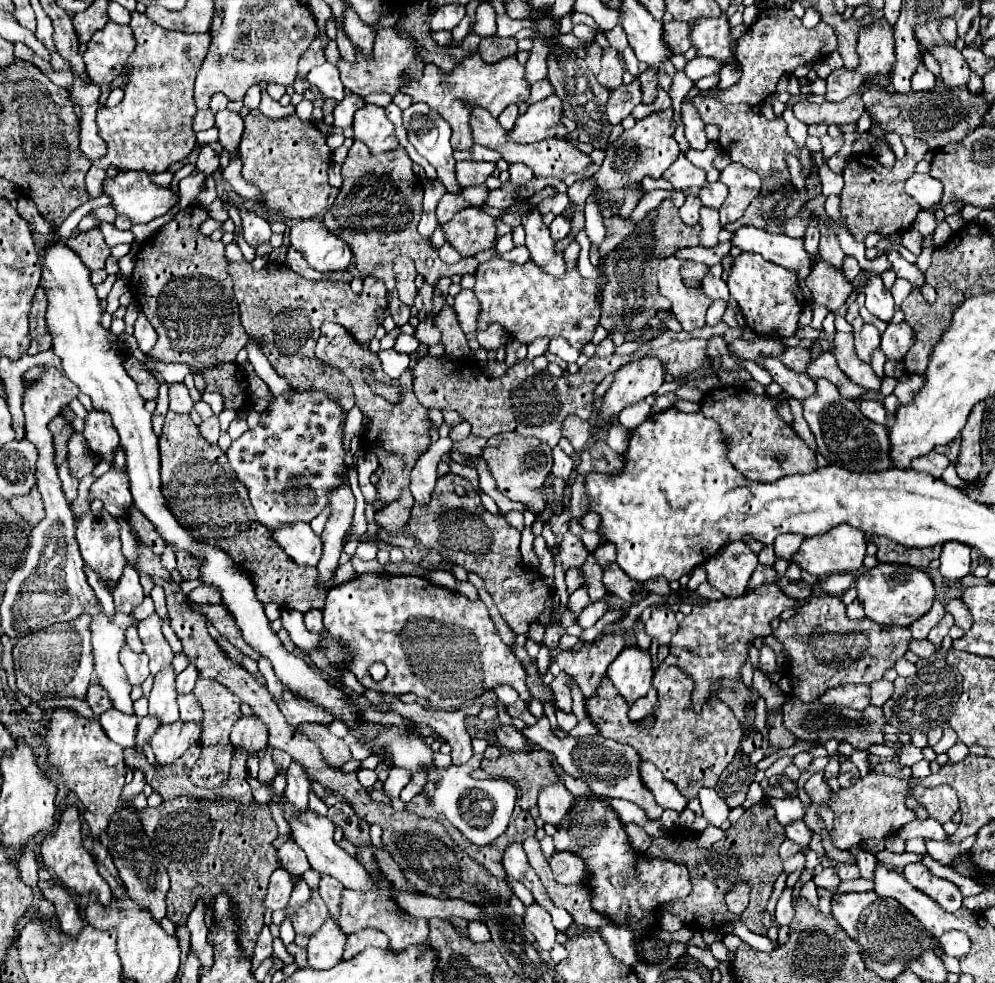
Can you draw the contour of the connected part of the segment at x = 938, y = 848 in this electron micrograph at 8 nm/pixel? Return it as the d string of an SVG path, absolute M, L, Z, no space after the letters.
M969 836L969 838L965 838L965 840L959 842L959 844L951 844L951 842L947 842L947 840L941 840L941 842L929 840L929 842L927 842L927 854L929 854L933 860L941 862L943 866L947 866L947 864L953 860L953 856L963 854L965 850L969 850L969 848L973 846L973 842L975 842L975 836Z

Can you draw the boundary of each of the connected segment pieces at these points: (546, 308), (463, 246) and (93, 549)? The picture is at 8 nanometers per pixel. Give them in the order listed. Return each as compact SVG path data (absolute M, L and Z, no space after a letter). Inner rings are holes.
M573 242L569 250L563 252L565 260L565 274L555 278L543 270L535 262L527 264L513 264L501 258L481 262L477 266L475 278L475 294L481 302L481 314L479 314L479 330L485 330L489 324L499 322L513 338L517 338L523 344L533 342L535 338L565 338L573 348L583 350L587 342L591 342L595 328L601 318L601 304L597 300L597 294L607 284L607 274L603 270L605 258L601 258L599 266L599 278L589 280L583 278L577 270L581 246Z
M473 206L459 210L449 222L445 222L443 234L445 242L449 242L461 258L493 250L499 240L497 218Z
M102 510L105 526L92 526L95 516L92 511L79 516L77 522L77 542L83 560L103 578L111 588L119 584L123 568L127 566L119 542L119 524L117 520Z

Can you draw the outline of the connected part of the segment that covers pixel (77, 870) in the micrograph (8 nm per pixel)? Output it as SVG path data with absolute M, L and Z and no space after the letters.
M69 806L65 808L65 812L61 814L59 818L59 826L55 832L47 834L43 844L41 844L41 856L43 856L43 862L49 866L51 874L63 884L67 886L69 890L77 892L77 894L83 894L83 892L91 892L97 888L99 892L99 902L107 904L111 900L111 890L107 886L107 882L99 876L97 872L97 864L95 864L95 858L89 850L83 848L83 838L81 838L81 822L79 822L79 812L75 806Z

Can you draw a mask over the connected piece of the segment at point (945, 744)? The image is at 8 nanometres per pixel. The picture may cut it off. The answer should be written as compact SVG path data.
M949 726L945 728L945 734L943 734L943 738L933 746L933 750L935 750L935 754L941 754L941 752L947 752L953 744L957 742L957 738L955 738L955 732L951 732L949 730Z

